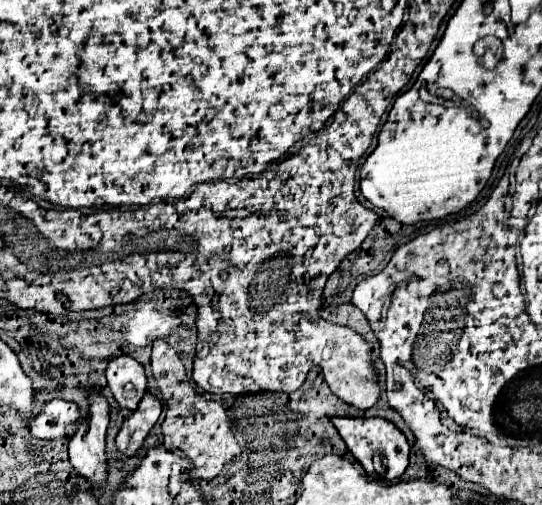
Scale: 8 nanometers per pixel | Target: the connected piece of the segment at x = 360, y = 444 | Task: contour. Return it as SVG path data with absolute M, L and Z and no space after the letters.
M332 418L332 424L336 426L338 434L342 436L342 440L346 442L348 450L352 452L352 456L364 466L364 470L374 476L374 466L372 466L372 454L376 450L384 452L384 466L386 470L386 478L394 480L398 476L402 476L402 472L408 466L408 440L406 436L388 420L384 418Z

